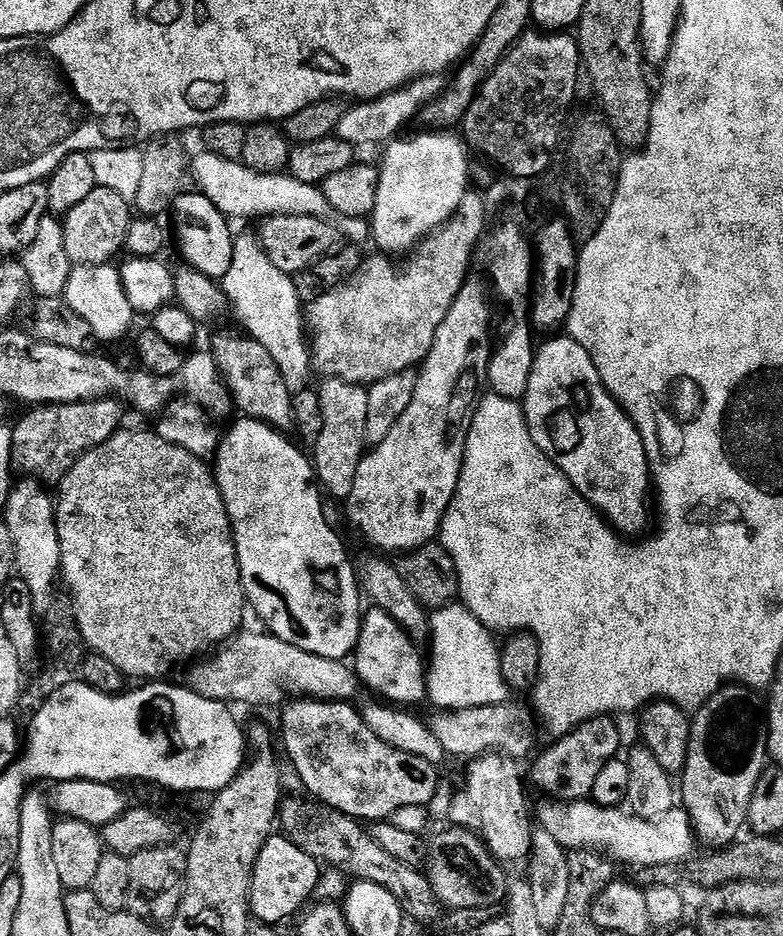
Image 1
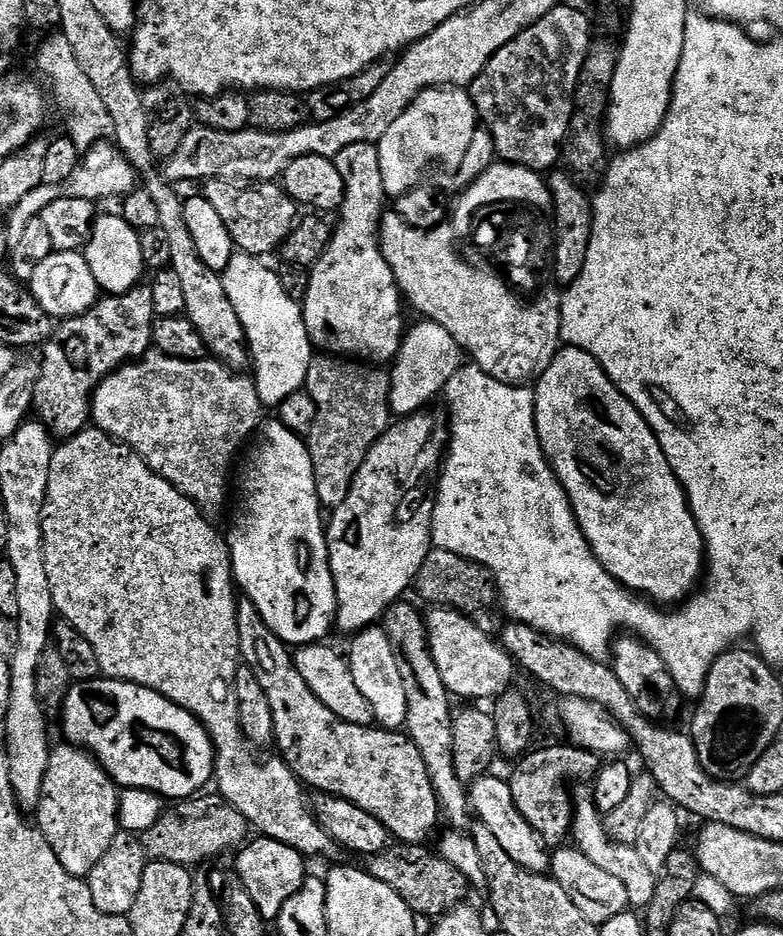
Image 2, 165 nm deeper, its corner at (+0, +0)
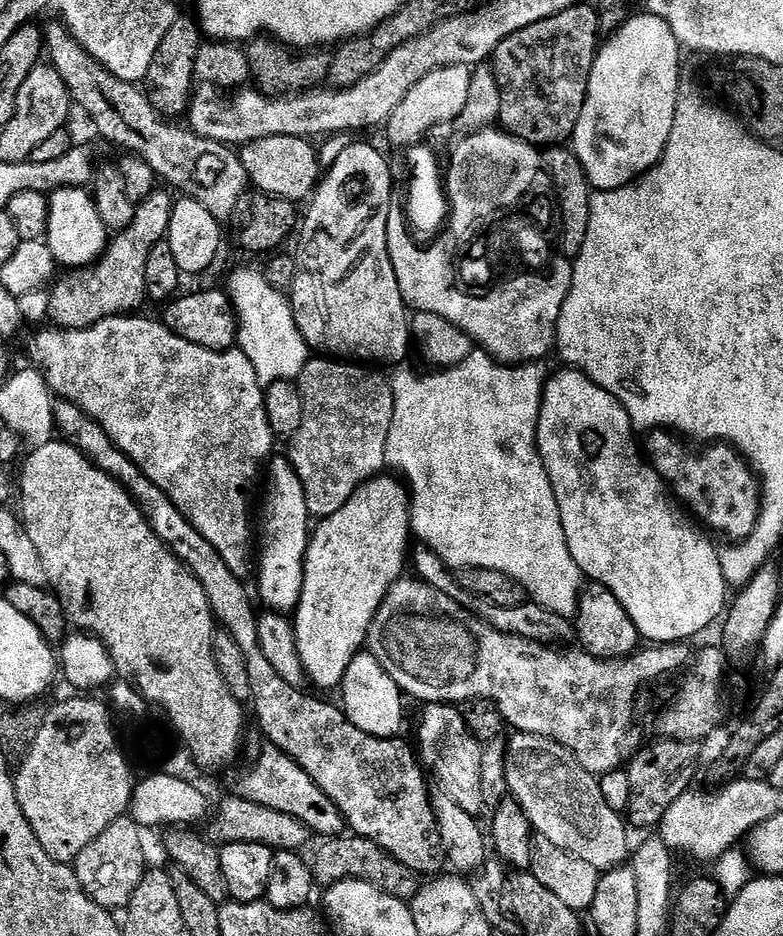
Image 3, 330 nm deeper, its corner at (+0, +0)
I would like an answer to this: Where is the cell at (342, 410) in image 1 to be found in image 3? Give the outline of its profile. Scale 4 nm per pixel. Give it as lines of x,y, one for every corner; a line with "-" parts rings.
312,358
298,373
304,417
286,455
304,487
309,517
333,516
346,506
360,485
385,471
384,447
396,399
392,397
389,377
376,372
356,362

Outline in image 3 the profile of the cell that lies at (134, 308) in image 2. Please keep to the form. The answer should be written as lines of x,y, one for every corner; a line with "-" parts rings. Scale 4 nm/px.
163,191
152,192
144,201
139,201
134,222
123,232
111,237
104,255
96,263
69,271
64,274
68,276
61,275
51,285
48,320
55,327
89,328
111,316
135,313
139,309
136,307
145,303
148,294
146,262
150,259
150,250
154,250
157,242
167,237
172,217
173,193

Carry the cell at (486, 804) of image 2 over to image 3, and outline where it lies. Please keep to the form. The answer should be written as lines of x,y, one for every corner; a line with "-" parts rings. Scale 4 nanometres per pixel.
430,704
423,709
420,716
420,729
416,736
420,739
418,744
418,756
423,767
430,770
440,779
439,787
466,810
466,814
474,817
485,811
482,794
482,764
485,745
468,728
464,720
463,711
459,707
450,704

